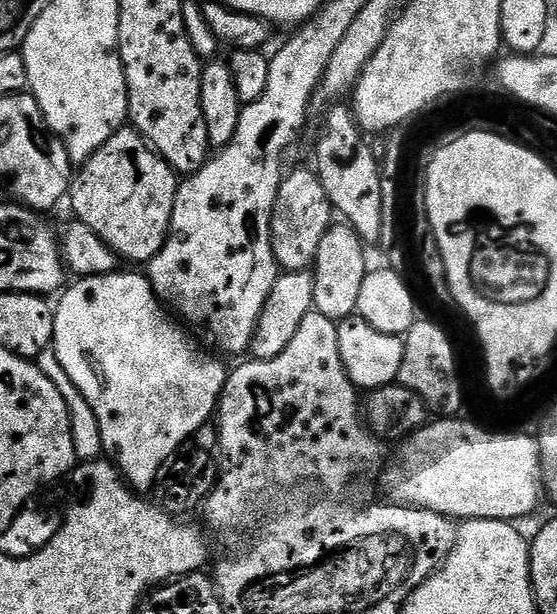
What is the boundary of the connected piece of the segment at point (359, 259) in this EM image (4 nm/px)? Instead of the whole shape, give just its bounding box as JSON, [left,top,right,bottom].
[313,223,369,323]

